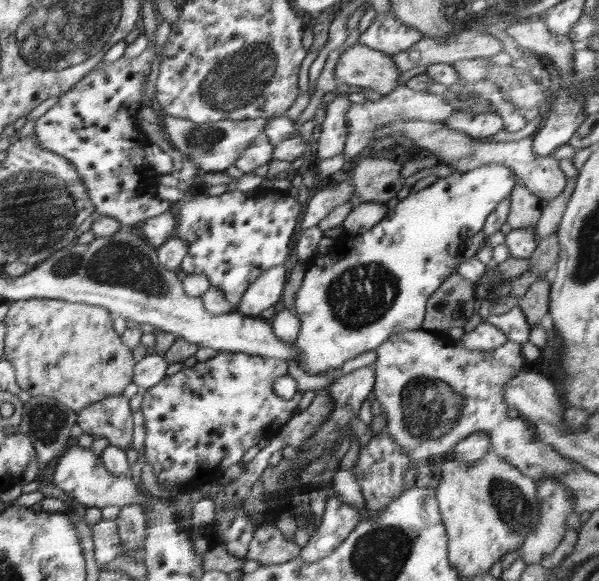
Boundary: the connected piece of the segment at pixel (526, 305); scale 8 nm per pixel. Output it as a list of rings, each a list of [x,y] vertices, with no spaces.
[[[546,277],[537,278],[537,281],[532,283],[528,292],[524,296],[519,297],[518,307],[522,309],[526,323],[530,329],[534,326],[540,326],[542,318],[549,313],[550,300],[549,293],[551,285]]]

